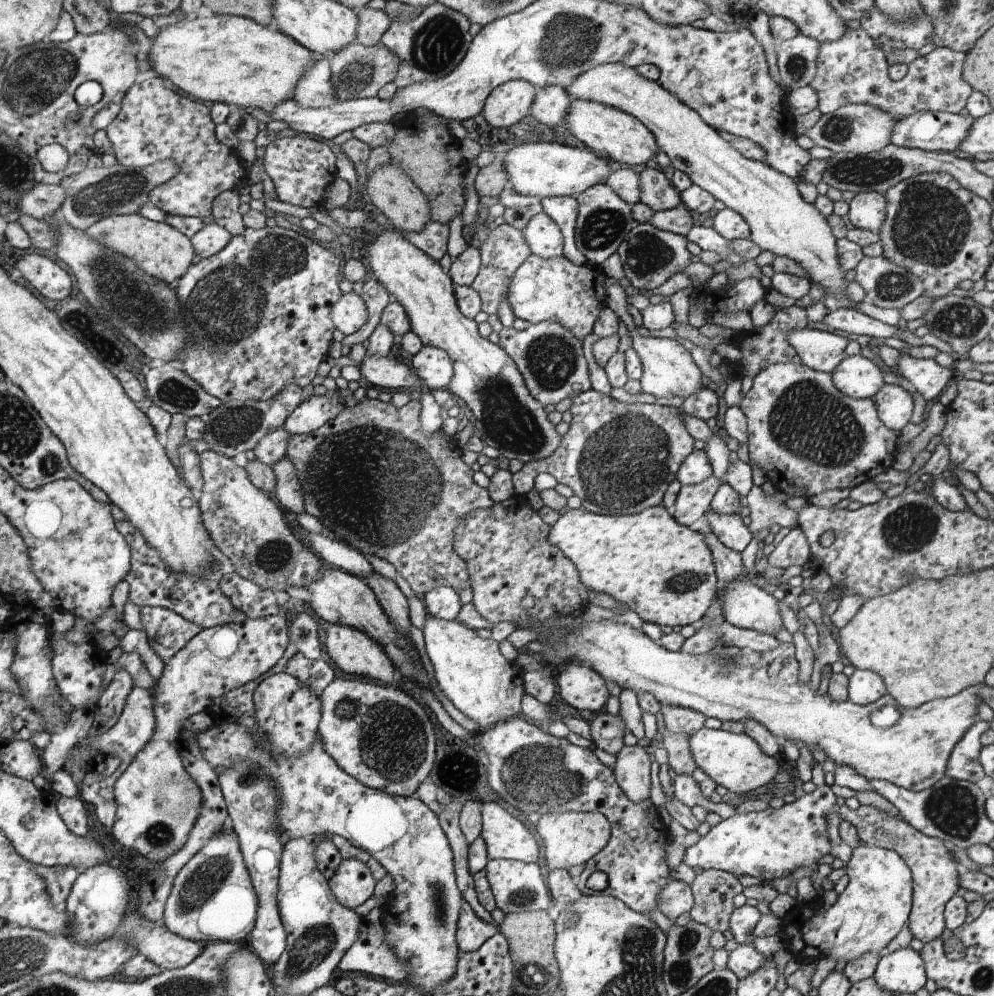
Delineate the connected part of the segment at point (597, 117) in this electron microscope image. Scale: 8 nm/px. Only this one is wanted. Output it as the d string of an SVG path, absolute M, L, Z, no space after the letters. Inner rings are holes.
M571 99L566 126L582 144L592 148L596 153L605 155L614 166L628 164L634 168L654 159L659 151L654 133L639 117L632 116L631 113L614 108L612 105L584 99Z

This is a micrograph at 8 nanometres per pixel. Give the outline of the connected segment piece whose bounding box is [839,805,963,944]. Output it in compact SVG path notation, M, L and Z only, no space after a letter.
M843 805L839 815L856 827L859 838L866 845L895 850L904 859L913 876L913 903L906 925L913 936L921 940L923 944L940 938L944 928L947 927L946 903L960 890L959 878L963 871L944 841L925 835L905 820L896 820L895 816L890 816L874 805L860 805L857 810Z

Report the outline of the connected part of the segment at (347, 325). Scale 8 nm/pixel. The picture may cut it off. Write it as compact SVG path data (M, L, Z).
M355 291L344 293L338 303L334 304L334 323L336 328L345 335L360 330L368 320L368 310L360 295Z

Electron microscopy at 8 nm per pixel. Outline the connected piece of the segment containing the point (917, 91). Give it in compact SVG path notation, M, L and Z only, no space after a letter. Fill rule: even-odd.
M850 30L837 41L820 43L817 73L811 86L819 96L822 114L833 113L852 103L868 103L903 119L920 111L950 111L959 113L965 107L972 89L963 79L962 71L967 53L948 47L936 47L926 56L908 65L906 76L892 81L885 52L878 48L864 30Z

